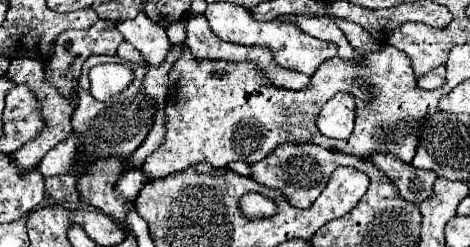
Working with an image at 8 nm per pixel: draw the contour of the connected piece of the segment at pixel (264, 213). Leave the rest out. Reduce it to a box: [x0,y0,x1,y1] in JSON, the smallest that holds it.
[240,193,278,219]

